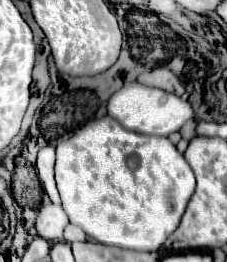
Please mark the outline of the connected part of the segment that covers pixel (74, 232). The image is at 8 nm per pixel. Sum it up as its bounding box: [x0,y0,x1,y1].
[65,225,87,243]

